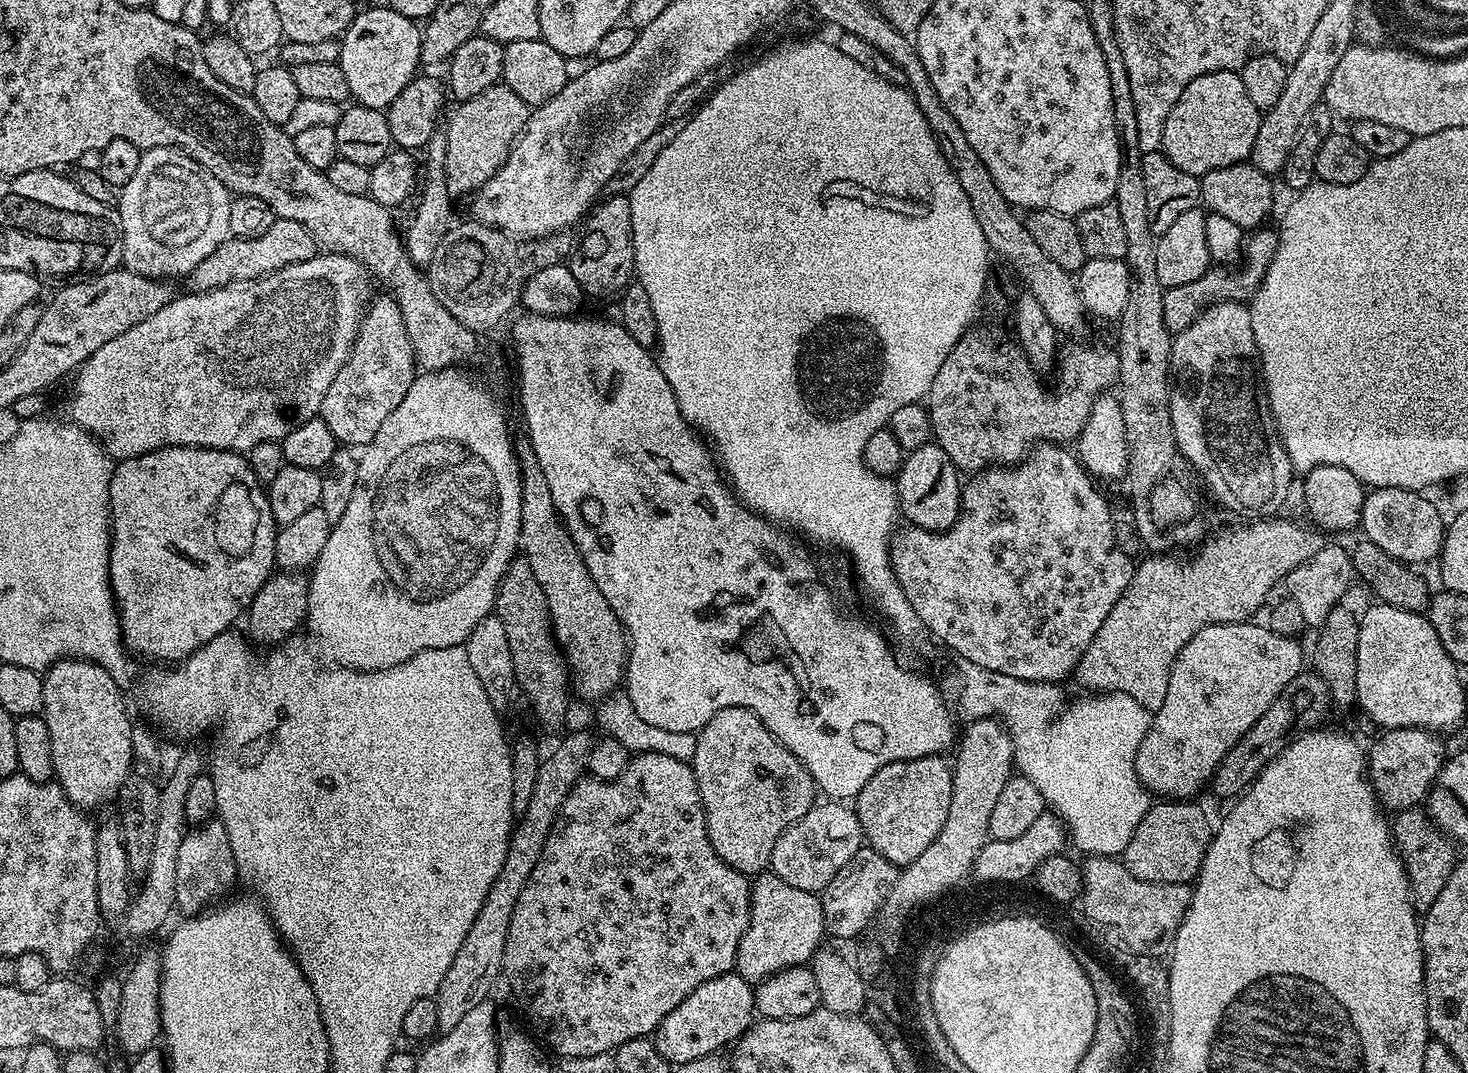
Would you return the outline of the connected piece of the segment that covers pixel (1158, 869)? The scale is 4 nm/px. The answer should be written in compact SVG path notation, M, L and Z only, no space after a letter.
M1156 802L1149 807L1122 854L1123 865L1134 878L1163 884L1191 885L1195 881L1214 828L1208 825L1207 814L1192 803L1196 802Z

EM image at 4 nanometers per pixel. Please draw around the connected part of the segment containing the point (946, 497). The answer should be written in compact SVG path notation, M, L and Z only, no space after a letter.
M929 442L907 453L904 464L894 477L896 497L900 503L900 516L911 527L927 532L945 532L960 516L960 494L962 476L950 462L946 450L934 442Z

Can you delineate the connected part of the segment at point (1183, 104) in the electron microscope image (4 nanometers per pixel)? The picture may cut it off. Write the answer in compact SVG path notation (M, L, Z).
M1239 71L1202 74L1182 90L1182 98L1174 102L1170 118L1166 118L1166 130L1162 151L1164 155L1186 170L1186 174L1202 177L1210 170L1243 164L1254 150L1254 138L1258 138L1258 126L1262 109L1250 102L1246 86Z

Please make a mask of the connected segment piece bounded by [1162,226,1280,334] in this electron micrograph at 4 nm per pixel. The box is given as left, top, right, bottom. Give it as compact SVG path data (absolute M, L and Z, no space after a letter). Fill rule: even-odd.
M1261 226L1244 241L1244 251L1238 266L1213 266L1208 269L1198 282L1186 282L1186 286L1165 288L1162 298L1162 318L1168 331L1175 334L1186 330L1212 304L1224 304L1228 300L1237 302L1251 301L1260 288L1262 278L1274 258L1280 245L1280 238L1275 227Z

